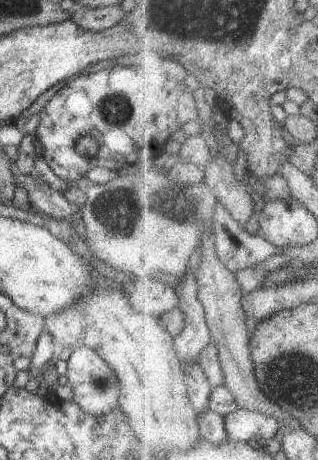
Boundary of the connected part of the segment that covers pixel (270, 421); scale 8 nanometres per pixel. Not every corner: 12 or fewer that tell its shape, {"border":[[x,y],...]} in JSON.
{"border":[[242,407],[225,418],[230,439],[264,444],[283,428]]}

